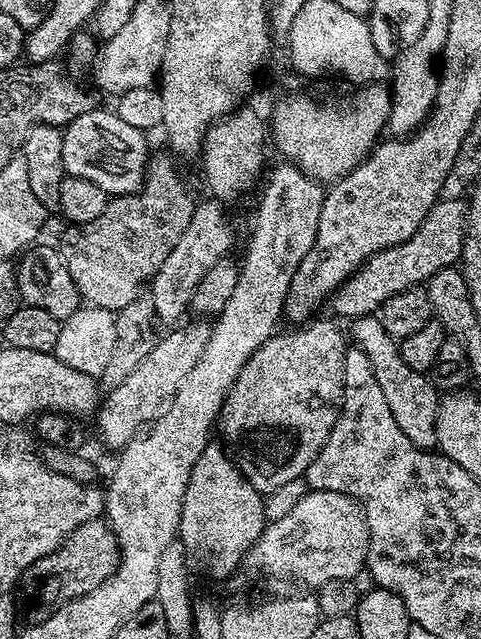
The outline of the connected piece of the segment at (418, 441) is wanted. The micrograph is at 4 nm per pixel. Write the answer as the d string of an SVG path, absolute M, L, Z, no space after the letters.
M376 314L364 315L362 319L352 320L352 342L367 353L371 359L371 369L375 369L375 381L379 381L379 389L383 389L383 397L387 401L387 409L391 409L391 417L395 417L395 425L407 433L407 437L416 447L429 449L436 444L435 417L439 392L422 372L410 369L403 362L398 340L393 339L387 329L383 329L380 318Z

